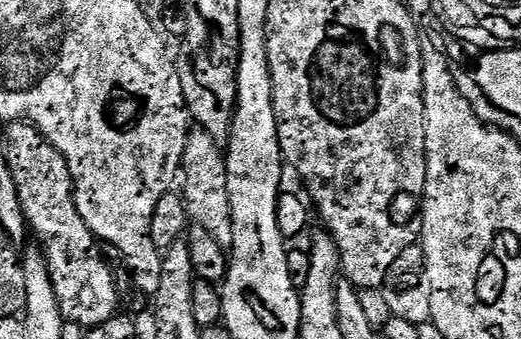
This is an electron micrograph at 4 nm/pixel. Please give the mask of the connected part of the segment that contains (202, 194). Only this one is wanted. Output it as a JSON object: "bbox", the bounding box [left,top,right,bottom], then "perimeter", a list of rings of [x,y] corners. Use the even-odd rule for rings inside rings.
{"bbox":[181,128,233,251],"perimeter":[[[195,128],[188,133],[183,153],[181,182],[182,178],[181,193],[188,219],[194,225],[205,228],[205,231],[220,245],[223,251],[230,251],[233,244],[233,220],[229,204],[225,154],[220,143],[215,142],[201,129]]]}

